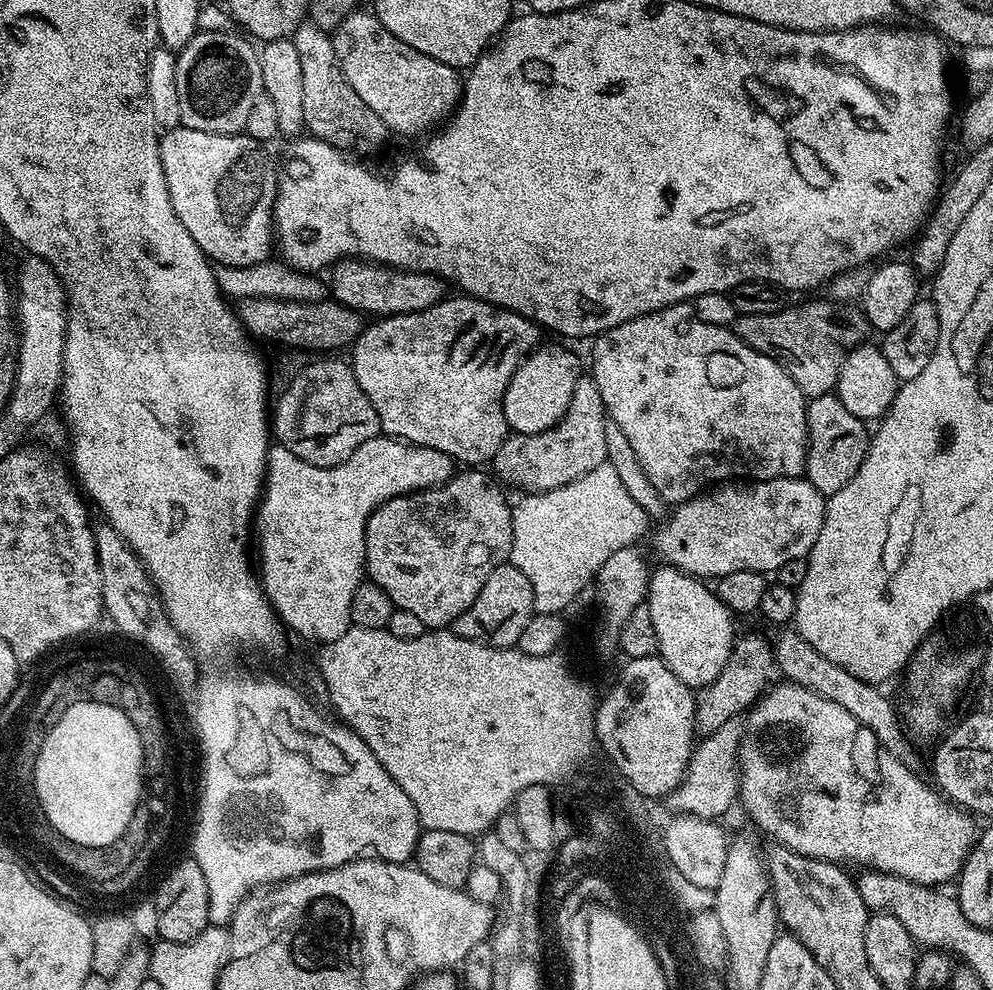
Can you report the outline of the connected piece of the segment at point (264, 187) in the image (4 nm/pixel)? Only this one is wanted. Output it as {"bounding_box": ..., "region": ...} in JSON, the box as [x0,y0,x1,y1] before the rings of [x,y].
{"bounding_box":[160,128,278,266],"region":[[[169,128],[160,137],[160,157],[162,158],[162,174],[166,174],[166,190],[170,190],[170,202],[174,206],[174,214],[190,230],[190,238],[198,242],[198,246],[204,251],[205,256],[217,265],[225,264],[226,266],[254,266],[264,260],[269,259],[274,252],[274,213],[276,210],[276,178],[278,175],[277,161],[272,161],[268,157],[268,152],[261,141],[250,138],[246,134],[233,134],[223,136],[222,134],[210,134],[202,130],[193,128]]]}

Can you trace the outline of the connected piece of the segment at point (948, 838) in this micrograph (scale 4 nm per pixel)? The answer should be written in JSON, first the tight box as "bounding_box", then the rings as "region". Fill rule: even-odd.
{"bounding_box":[738,682,974,886],"region":[[[780,682],[769,687],[767,693],[756,701],[754,707],[747,713],[746,721],[756,732],[764,732],[764,744],[758,737],[752,736],[743,741],[738,753],[738,775],[740,777],[740,790],[738,793],[739,807],[748,811],[748,816],[768,836],[776,839],[775,843],[781,848],[789,848],[803,856],[809,856],[815,860],[831,860],[841,866],[848,864],[861,864],[859,867],[873,872],[885,872],[894,874],[898,878],[906,878],[910,882],[919,884],[931,884],[933,886],[944,886],[947,880],[955,881],[959,877],[960,870],[964,866],[964,860],[974,847],[974,832],[972,836],[973,817],[967,811],[961,810],[951,802],[945,802],[941,793],[935,787],[926,785],[920,781],[921,777],[911,772],[902,762],[891,758],[882,757],[882,749],[873,732],[861,729],[859,722],[838,702],[830,702],[830,698],[822,698],[817,692],[809,688],[803,688],[791,682]]]}

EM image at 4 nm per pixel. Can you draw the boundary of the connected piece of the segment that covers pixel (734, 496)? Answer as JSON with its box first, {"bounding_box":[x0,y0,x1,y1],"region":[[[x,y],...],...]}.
{"bounding_box":[656,476,826,578],"region":[[[779,476],[776,480],[721,483],[707,494],[694,496],[671,509],[672,517],[670,512],[656,532],[659,563],[697,578],[719,578],[734,574],[734,570],[774,574],[782,562],[807,557],[824,525],[825,503],[826,498],[807,478]]]}

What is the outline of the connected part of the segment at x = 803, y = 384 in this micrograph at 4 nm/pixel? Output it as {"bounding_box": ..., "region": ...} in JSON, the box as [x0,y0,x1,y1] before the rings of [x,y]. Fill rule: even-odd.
{"bounding_box":[734,298,870,397],"region":[[[831,298],[825,300],[808,300],[797,308],[785,306],[781,312],[774,314],[737,315],[734,331],[742,342],[746,342],[754,350],[774,358],[794,378],[797,386],[804,391],[805,397],[827,396],[835,389],[838,370],[842,366],[844,356],[851,348],[857,348],[865,343],[866,334],[870,329],[868,320],[859,307],[848,302],[837,302]]]}

